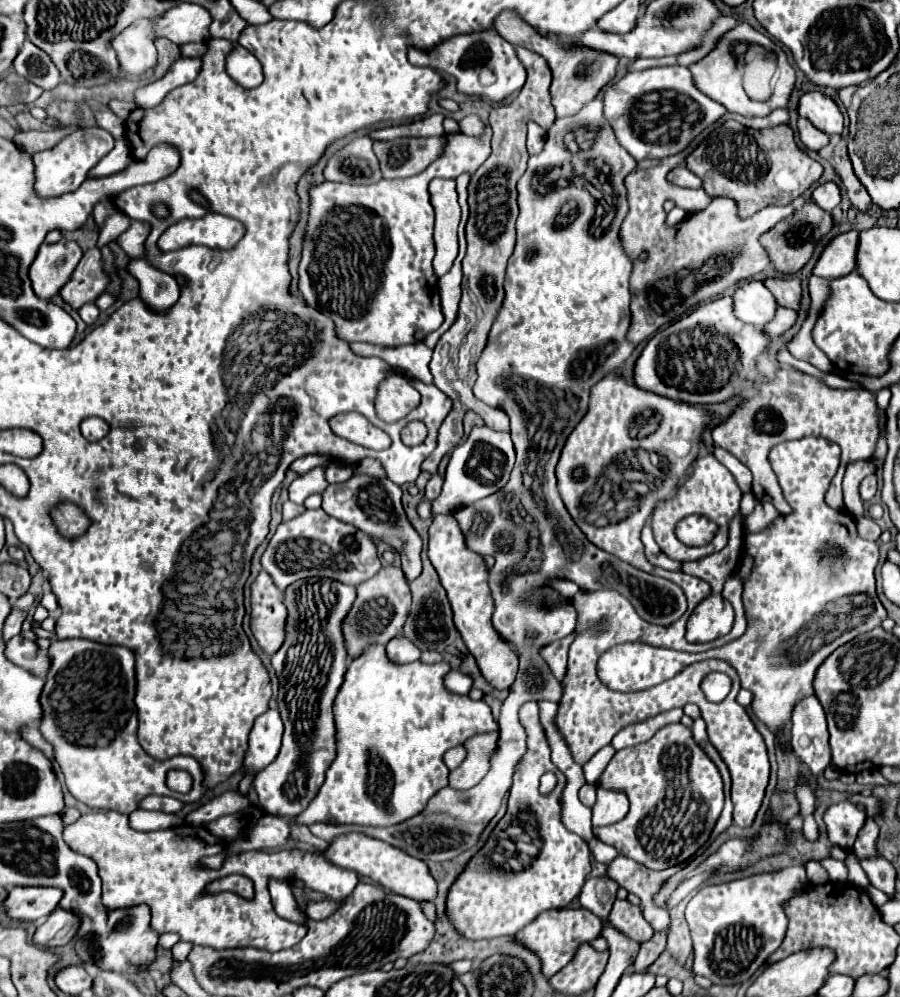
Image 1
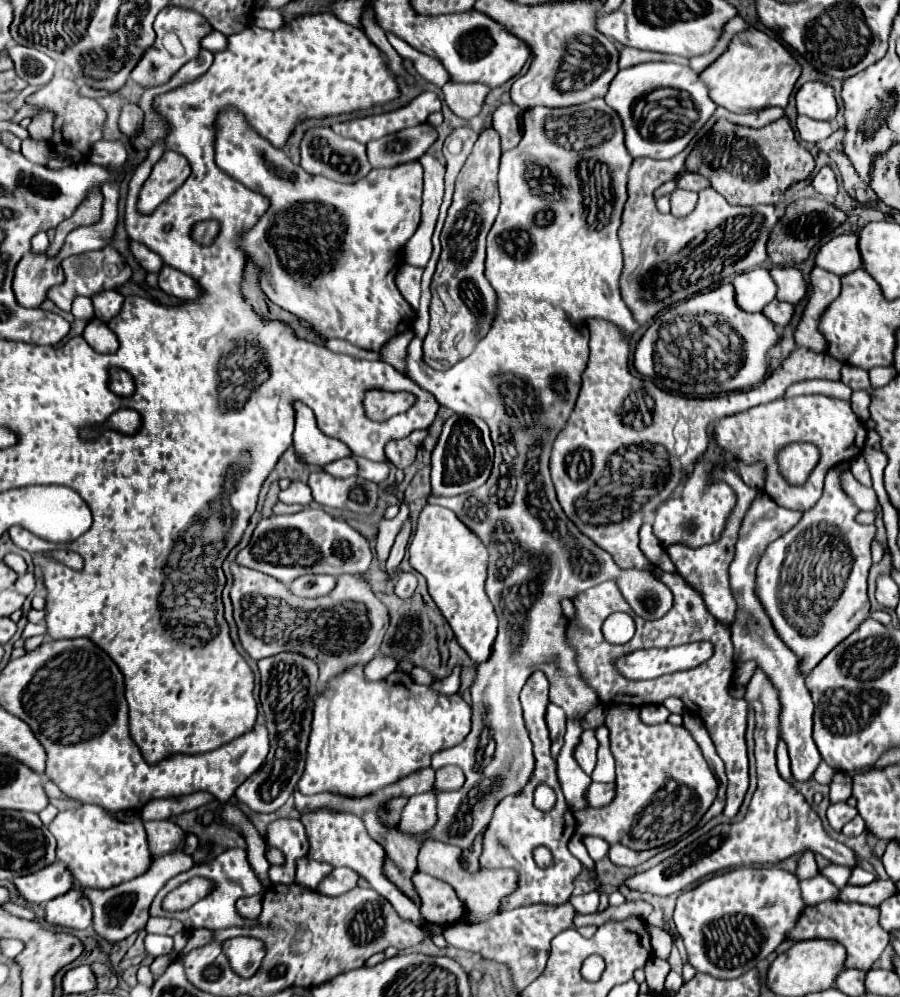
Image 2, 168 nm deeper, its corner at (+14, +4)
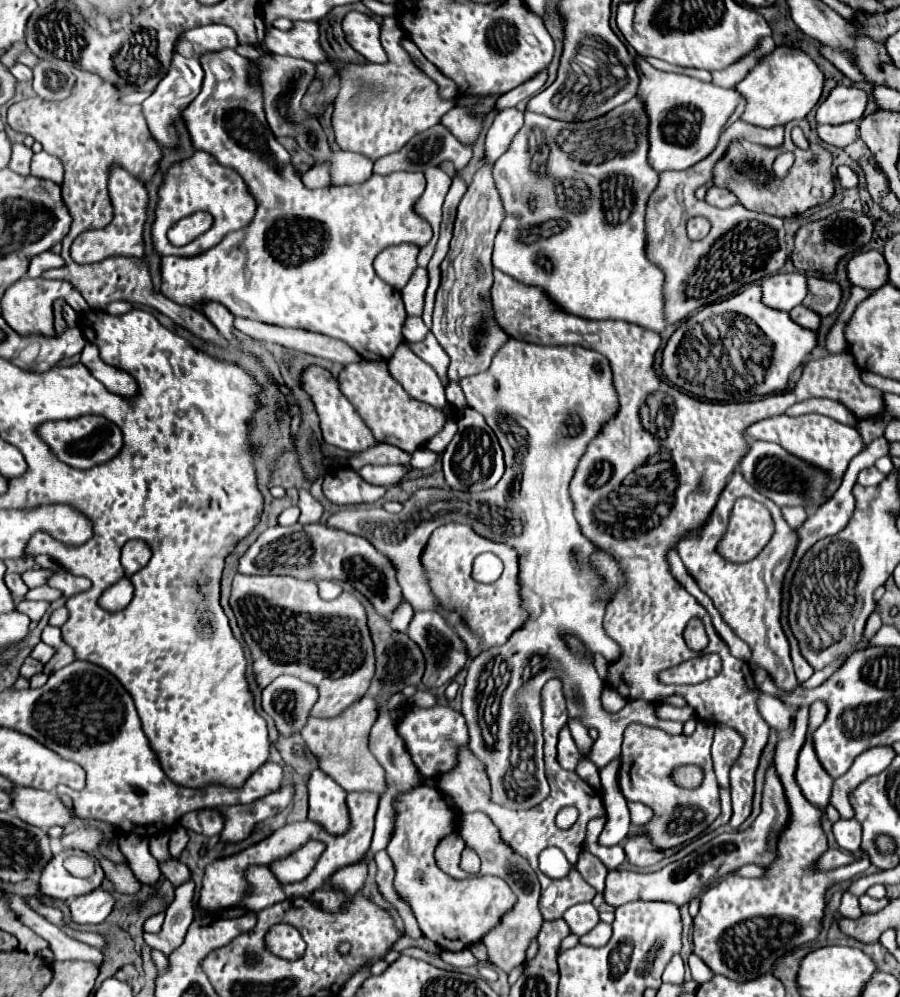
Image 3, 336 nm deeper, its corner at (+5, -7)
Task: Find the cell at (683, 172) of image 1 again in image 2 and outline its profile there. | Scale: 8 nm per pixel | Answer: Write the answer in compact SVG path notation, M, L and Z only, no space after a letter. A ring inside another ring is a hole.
M682 172L676 176L676 186L678 188L684 188L684 190L694 190L694 192L700 192L702 188L708 188L708 180L704 176L698 176L698 174L692 174L692 172Z

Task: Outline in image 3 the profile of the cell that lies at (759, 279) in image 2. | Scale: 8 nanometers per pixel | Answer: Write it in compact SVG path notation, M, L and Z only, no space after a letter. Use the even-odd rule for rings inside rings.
M777 273L761 283L763 303L779 311L791 311L801 305L807 297L807 275L805 273Z

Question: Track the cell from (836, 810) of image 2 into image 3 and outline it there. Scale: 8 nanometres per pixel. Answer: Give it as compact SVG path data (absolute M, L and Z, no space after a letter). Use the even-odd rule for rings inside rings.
M839 819L837 823L833 823L833 835L839 843L839 847L843 847L845 851L857 851L861 845L861 827L855 819Z

